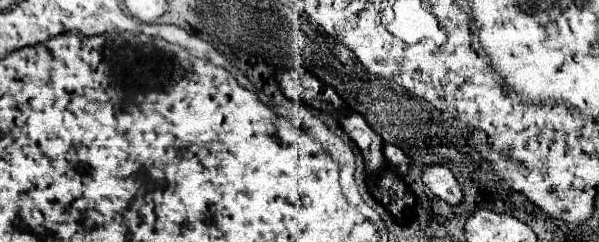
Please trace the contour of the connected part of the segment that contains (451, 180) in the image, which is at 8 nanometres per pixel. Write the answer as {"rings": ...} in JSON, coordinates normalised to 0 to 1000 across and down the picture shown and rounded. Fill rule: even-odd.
{"rings":[[[723,682],[716,698],[710,698],[706,715],[706,756],[740,831],[746,831],[750,847],[763,847],[773,822],[770,773],[763,756],[763,740],[756,731],[756,715],[740,690],[740,682]]]}

